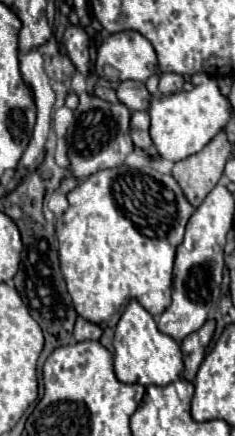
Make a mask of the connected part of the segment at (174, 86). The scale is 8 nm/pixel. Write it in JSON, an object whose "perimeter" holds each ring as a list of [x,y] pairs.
{"perimeter":[[[167,73],[167,75],[161,75],[161,79],[159,79],[159,91],[163,95],[171,95],[171,93],[181,91],[183,89],[183,83],[185,83],[185,77],[183,75]]]}

